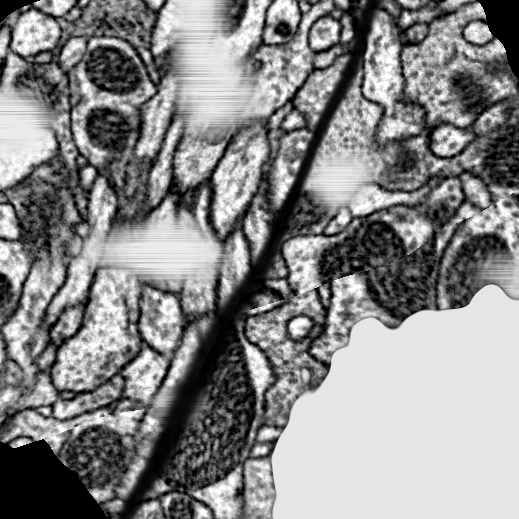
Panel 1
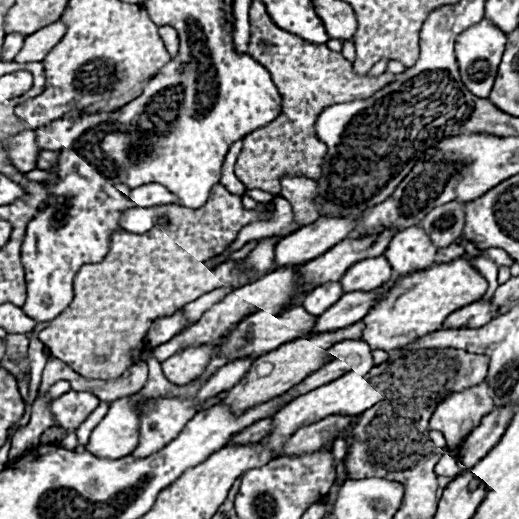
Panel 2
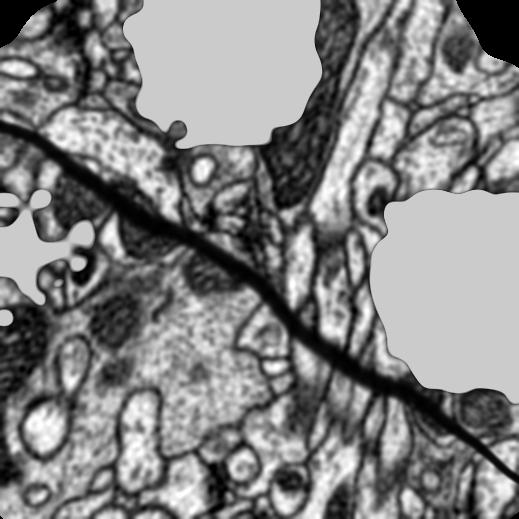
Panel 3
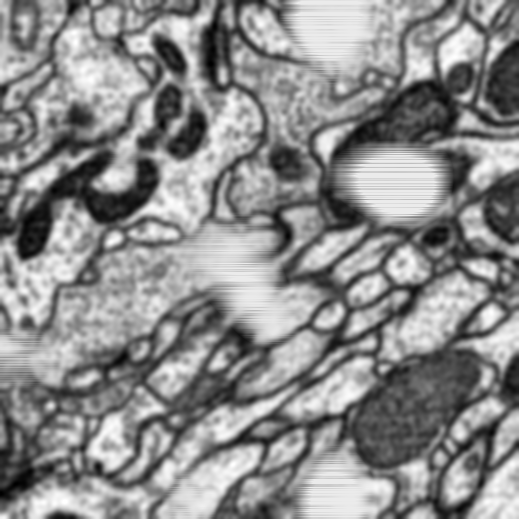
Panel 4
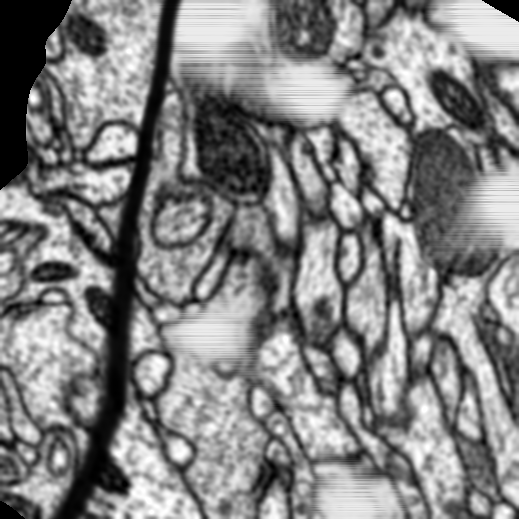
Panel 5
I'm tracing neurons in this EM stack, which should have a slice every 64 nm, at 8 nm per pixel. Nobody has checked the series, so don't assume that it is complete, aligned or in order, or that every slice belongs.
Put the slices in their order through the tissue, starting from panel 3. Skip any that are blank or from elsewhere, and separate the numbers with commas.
3, 1, 2, 4, 5

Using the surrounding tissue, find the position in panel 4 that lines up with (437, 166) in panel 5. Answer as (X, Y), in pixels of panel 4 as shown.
(445, 374)

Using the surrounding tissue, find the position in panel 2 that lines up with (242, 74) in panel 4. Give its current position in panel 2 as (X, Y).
(258, 49)

